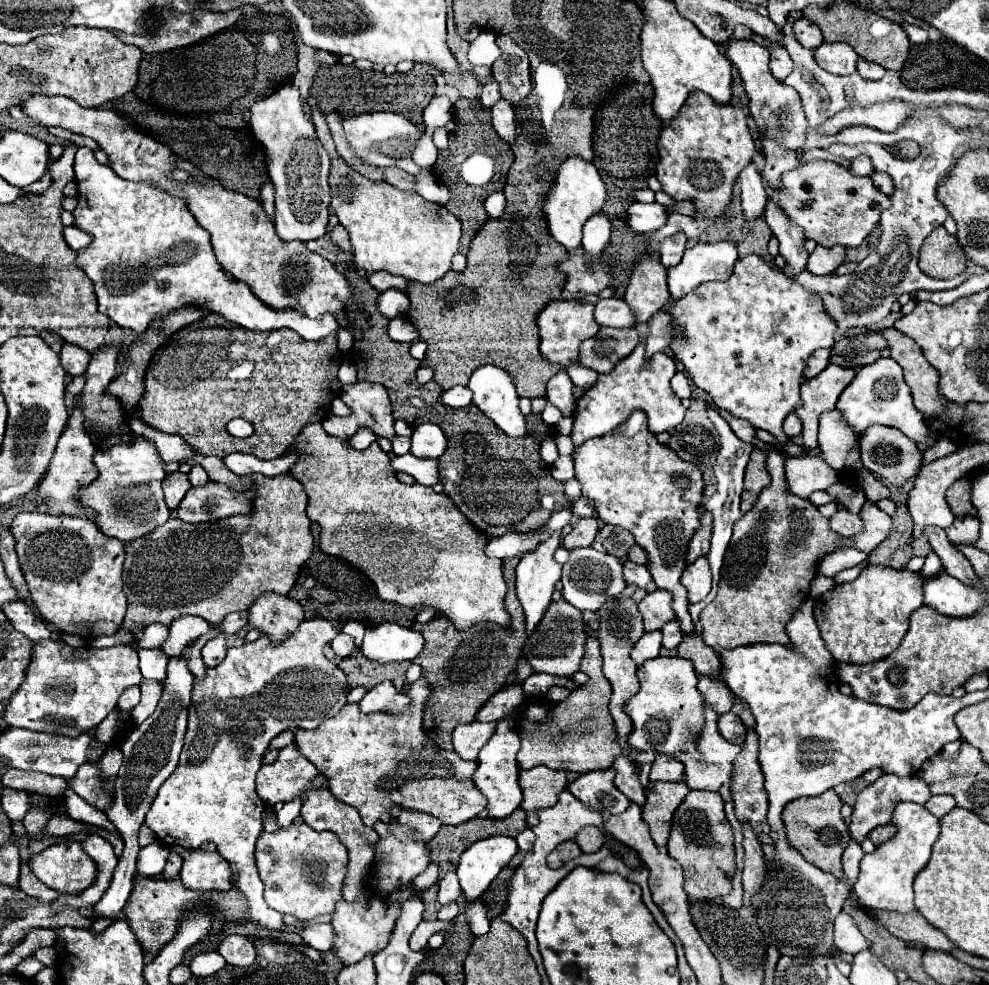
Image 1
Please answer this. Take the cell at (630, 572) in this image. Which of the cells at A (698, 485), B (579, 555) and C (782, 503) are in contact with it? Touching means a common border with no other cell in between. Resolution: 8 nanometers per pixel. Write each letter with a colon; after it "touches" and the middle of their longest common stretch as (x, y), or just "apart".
A: touches (652, 577)
B: touches (622, 572)
C: apart

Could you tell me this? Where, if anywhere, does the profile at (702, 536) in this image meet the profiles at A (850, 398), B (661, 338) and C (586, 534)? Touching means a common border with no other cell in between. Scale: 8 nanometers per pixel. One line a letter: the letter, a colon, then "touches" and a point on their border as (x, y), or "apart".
A: apart
B: apart
C: apart

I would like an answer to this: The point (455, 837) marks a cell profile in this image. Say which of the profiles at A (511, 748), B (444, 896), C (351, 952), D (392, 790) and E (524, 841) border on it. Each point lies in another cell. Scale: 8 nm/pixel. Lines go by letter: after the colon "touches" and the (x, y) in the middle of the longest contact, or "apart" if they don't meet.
A: touches (504, 816)
B: touches (447, 872)
C: touches (429, 852)
D: touches (460, 823)
E: touches (521, 832)

